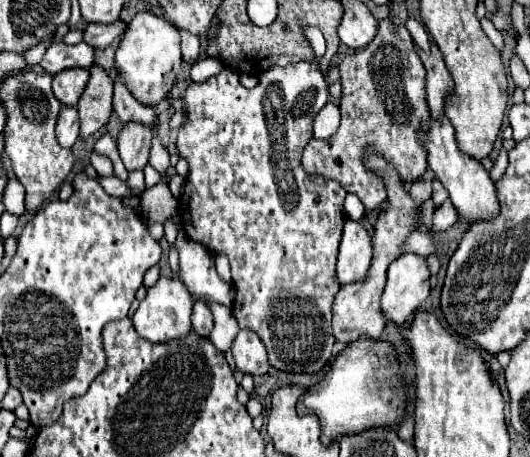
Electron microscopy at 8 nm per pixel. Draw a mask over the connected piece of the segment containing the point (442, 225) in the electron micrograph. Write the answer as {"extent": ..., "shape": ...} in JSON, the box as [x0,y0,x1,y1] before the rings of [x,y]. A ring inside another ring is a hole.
{"extent":[429,200,457,234],"shape":[[[447,200],[441,208],[435,210],[435,214],[433,214],[433,224],[431,224],[429,232],[431,232],[431,234],[445,232],[445,230],[451,228],[455,222],[457,222],[457,212],[455,212],[451,200]]]}

